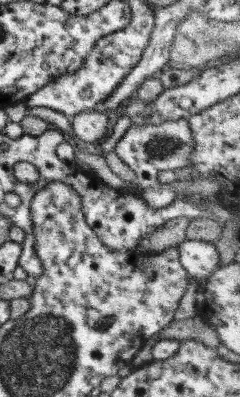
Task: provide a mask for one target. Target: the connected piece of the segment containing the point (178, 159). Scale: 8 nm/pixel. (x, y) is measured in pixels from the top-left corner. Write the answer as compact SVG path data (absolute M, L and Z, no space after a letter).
M181 117L176 121L130 125L115 143L112 151L122 160L124 165L131 169L132 182L141 187L144 201L152 209L158 209L179 197L172 191L170 185L158 182L156 178L158 171L180 172L182 169L188 168L192 148L193 141L191 141L187 120Z

